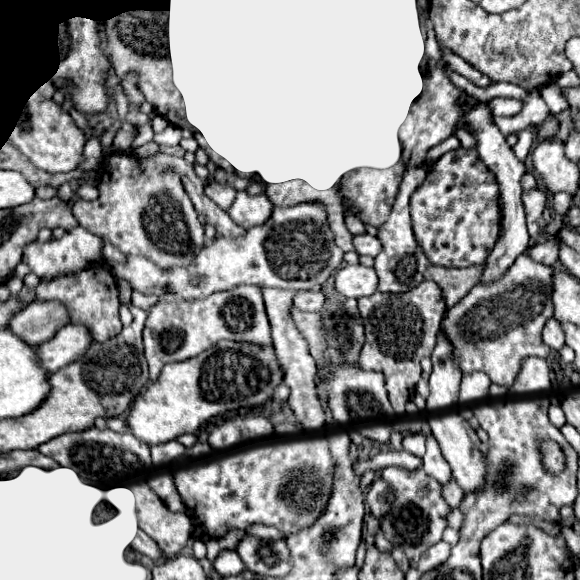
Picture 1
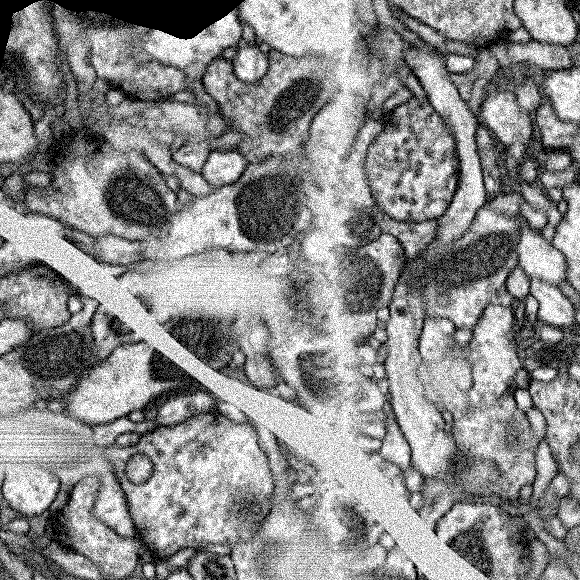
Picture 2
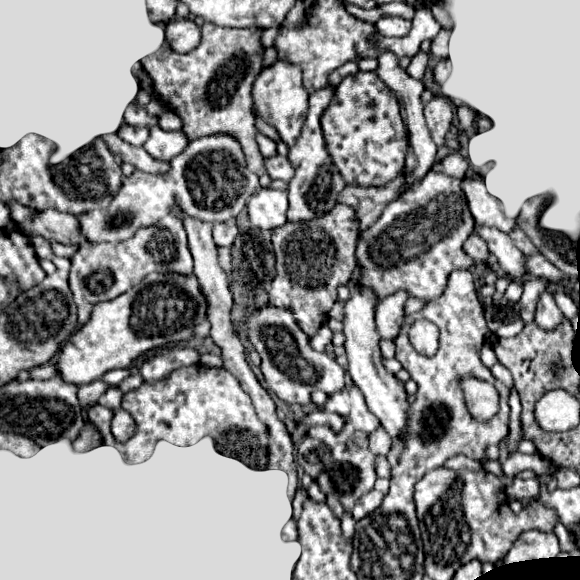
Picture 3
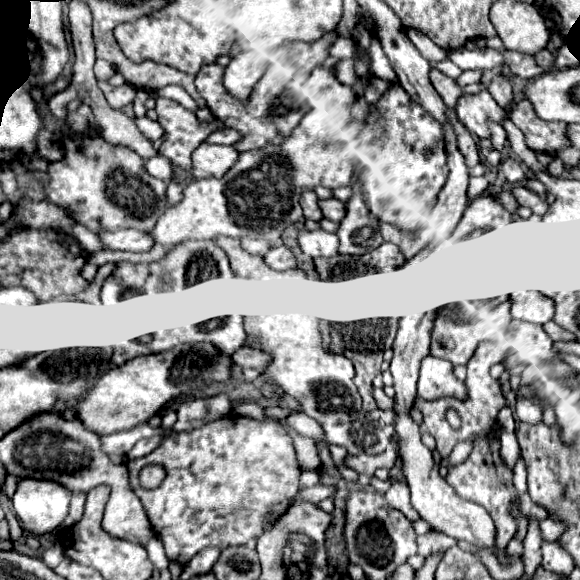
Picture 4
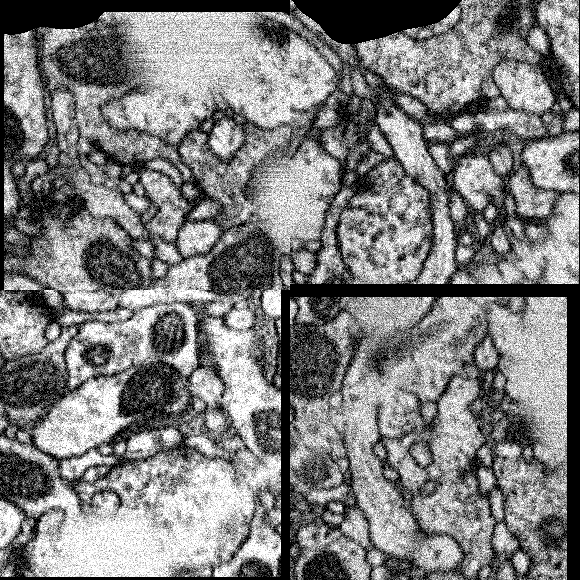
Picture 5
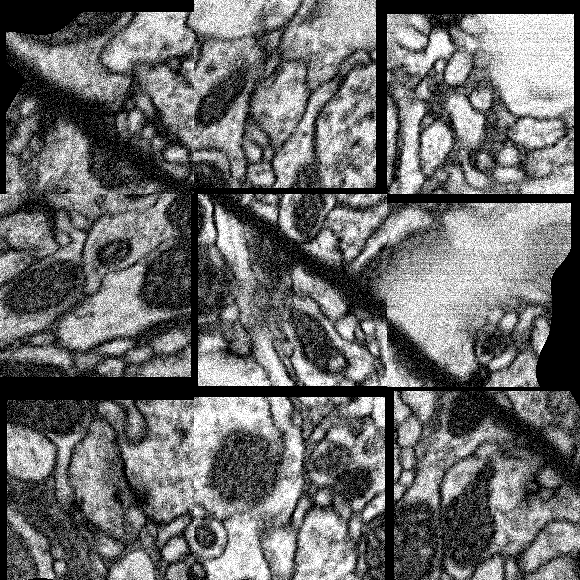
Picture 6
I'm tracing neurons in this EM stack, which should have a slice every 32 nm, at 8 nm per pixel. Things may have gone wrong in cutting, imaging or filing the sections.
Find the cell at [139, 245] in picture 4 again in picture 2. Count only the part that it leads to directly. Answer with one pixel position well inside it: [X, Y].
[110, 249]

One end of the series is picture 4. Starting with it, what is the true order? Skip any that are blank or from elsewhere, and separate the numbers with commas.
4, 5, 2, 1, 3, 6

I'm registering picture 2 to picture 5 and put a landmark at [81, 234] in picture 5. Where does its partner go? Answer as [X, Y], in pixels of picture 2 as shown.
[104, 172]

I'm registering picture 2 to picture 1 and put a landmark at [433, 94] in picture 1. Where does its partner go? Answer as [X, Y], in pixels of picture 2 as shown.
[384, 49]

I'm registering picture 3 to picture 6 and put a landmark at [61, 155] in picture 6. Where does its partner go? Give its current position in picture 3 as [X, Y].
[19, 169]

